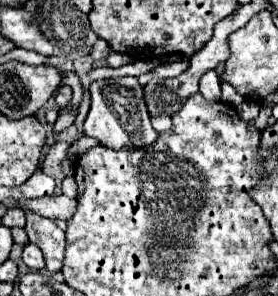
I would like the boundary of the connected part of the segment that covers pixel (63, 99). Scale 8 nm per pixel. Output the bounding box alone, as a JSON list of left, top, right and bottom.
[54,85,72,107]

